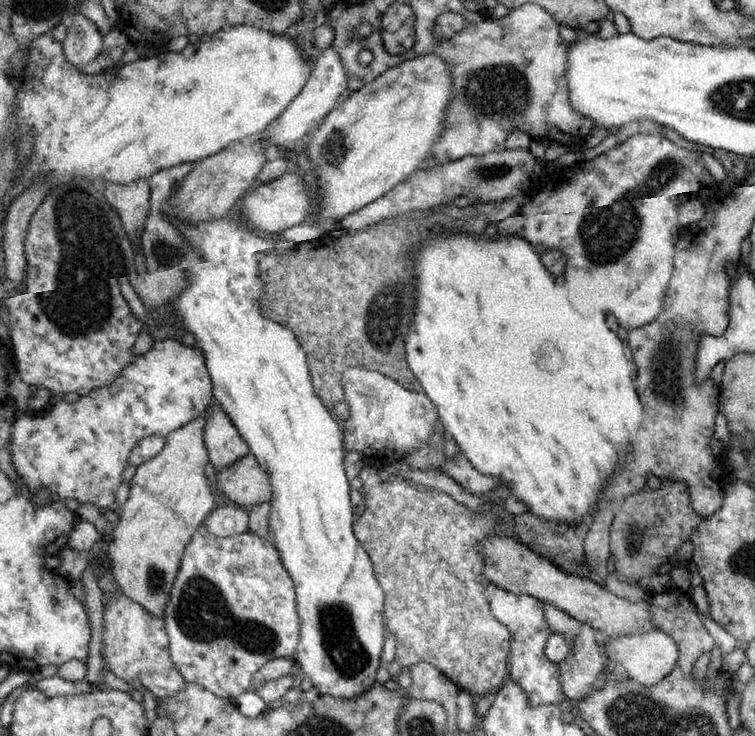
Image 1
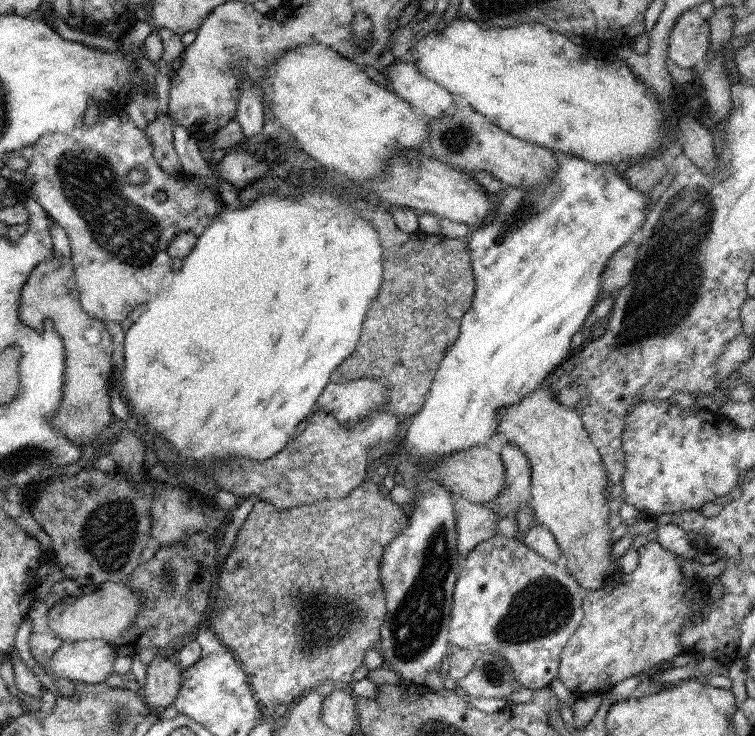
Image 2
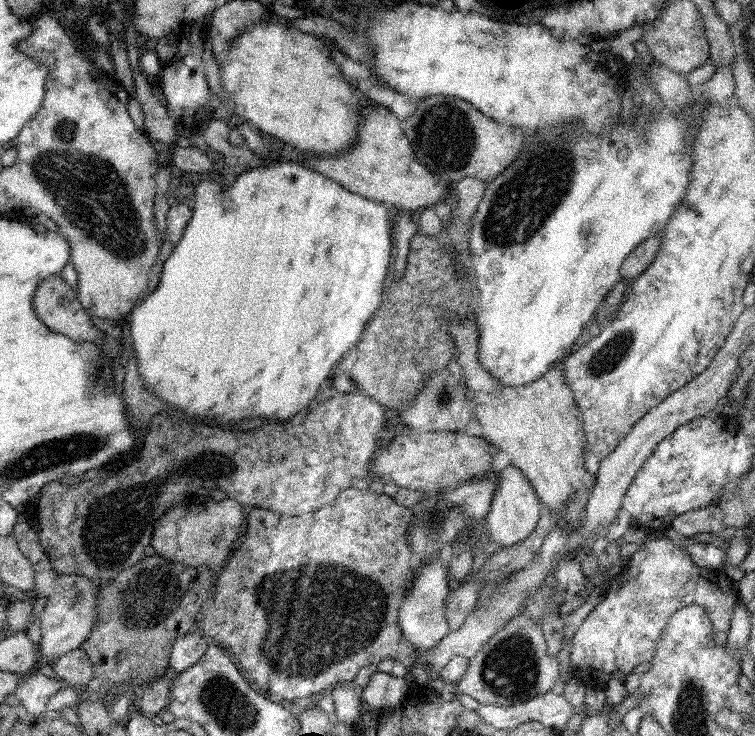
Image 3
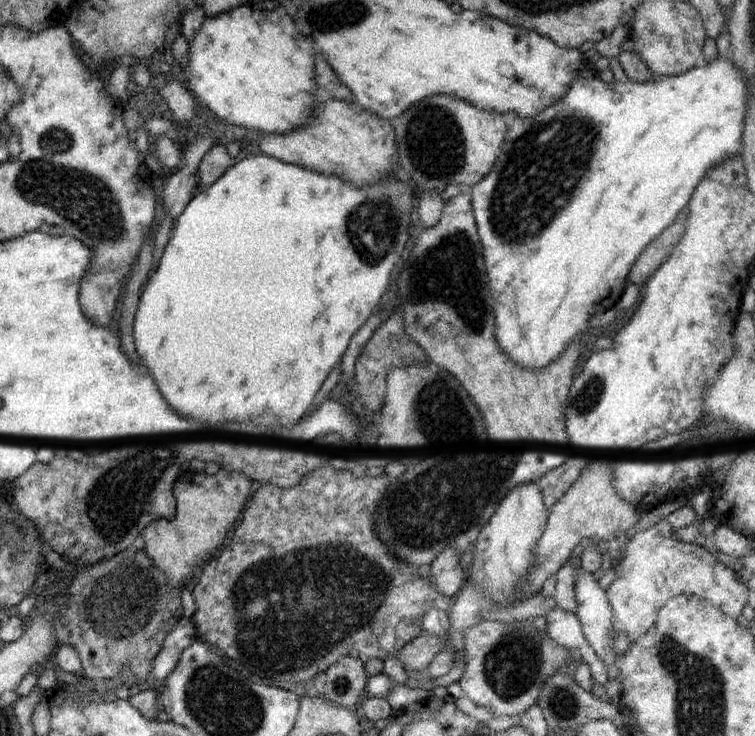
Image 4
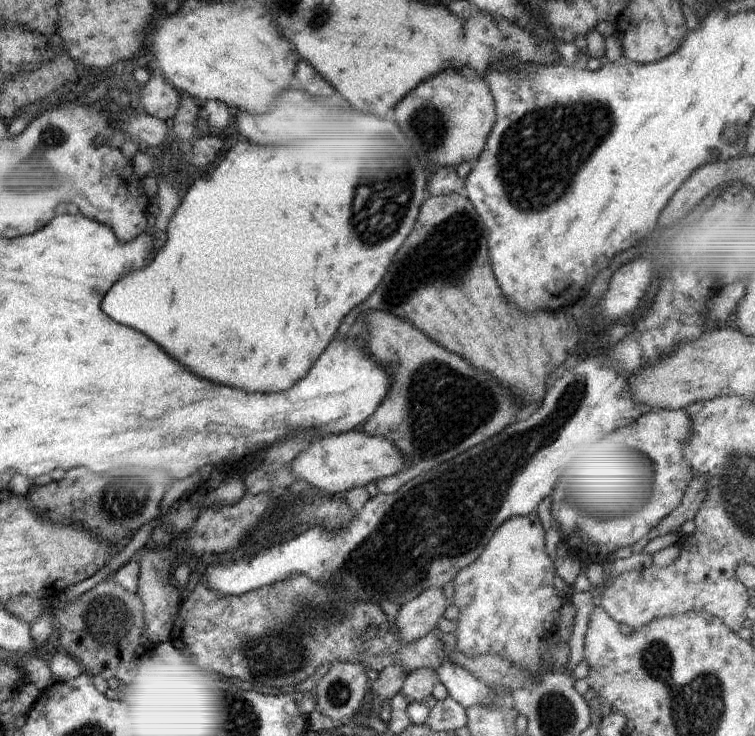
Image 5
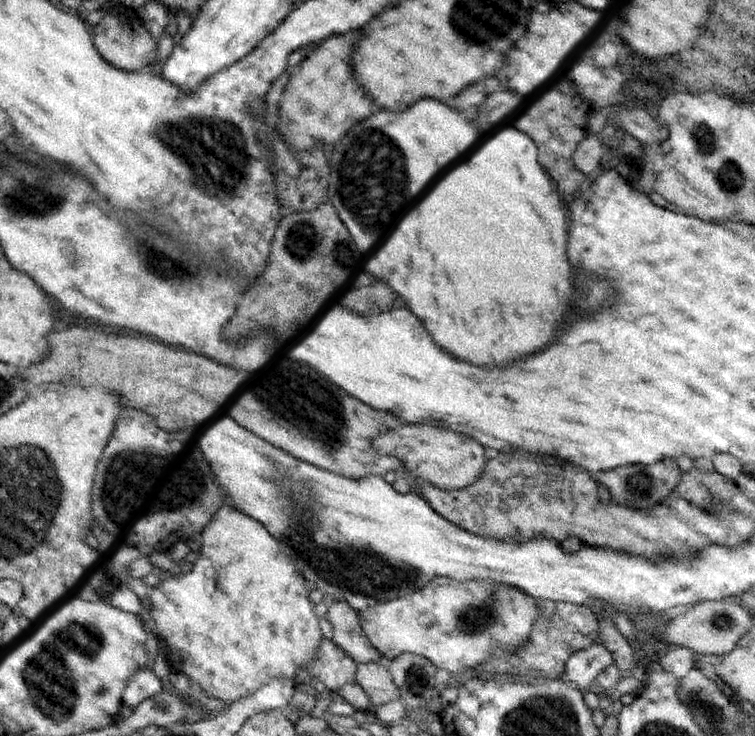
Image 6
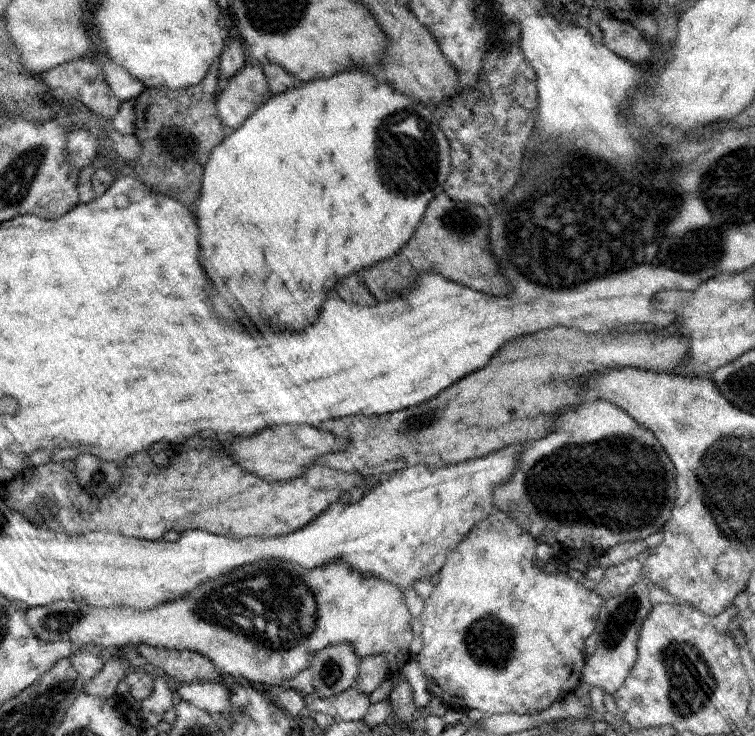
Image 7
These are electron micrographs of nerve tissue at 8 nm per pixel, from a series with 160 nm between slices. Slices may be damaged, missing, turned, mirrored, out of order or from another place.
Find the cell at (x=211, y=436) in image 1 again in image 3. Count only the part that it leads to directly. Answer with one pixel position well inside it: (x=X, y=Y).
(x=515, y=510)

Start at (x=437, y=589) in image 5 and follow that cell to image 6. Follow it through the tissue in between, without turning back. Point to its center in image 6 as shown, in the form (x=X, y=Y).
(x=347, y=634)

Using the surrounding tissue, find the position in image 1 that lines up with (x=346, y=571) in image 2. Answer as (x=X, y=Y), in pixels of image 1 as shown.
(x=398, y=573)

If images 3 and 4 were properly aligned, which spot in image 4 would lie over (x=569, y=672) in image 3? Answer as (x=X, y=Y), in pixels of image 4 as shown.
(x=569, y=662)

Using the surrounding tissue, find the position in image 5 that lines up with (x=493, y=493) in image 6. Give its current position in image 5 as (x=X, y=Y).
(x=257, y=497)

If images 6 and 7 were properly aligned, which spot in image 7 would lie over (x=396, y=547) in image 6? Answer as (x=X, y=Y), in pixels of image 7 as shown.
(x=352, y=552)

